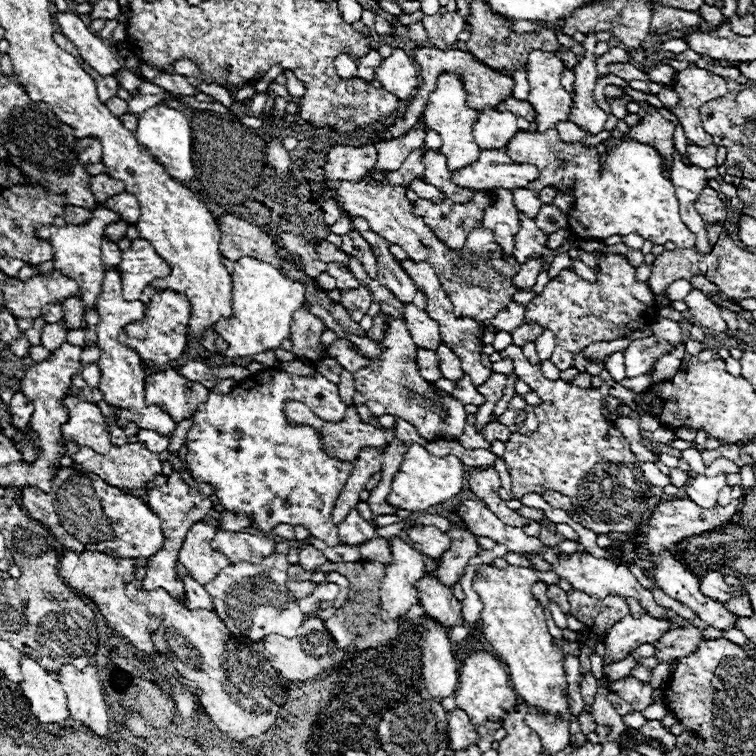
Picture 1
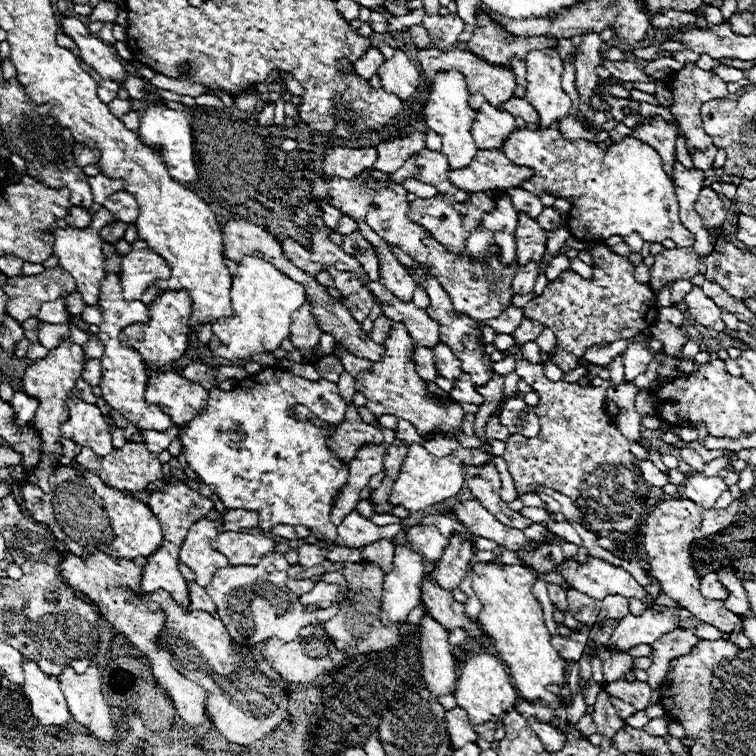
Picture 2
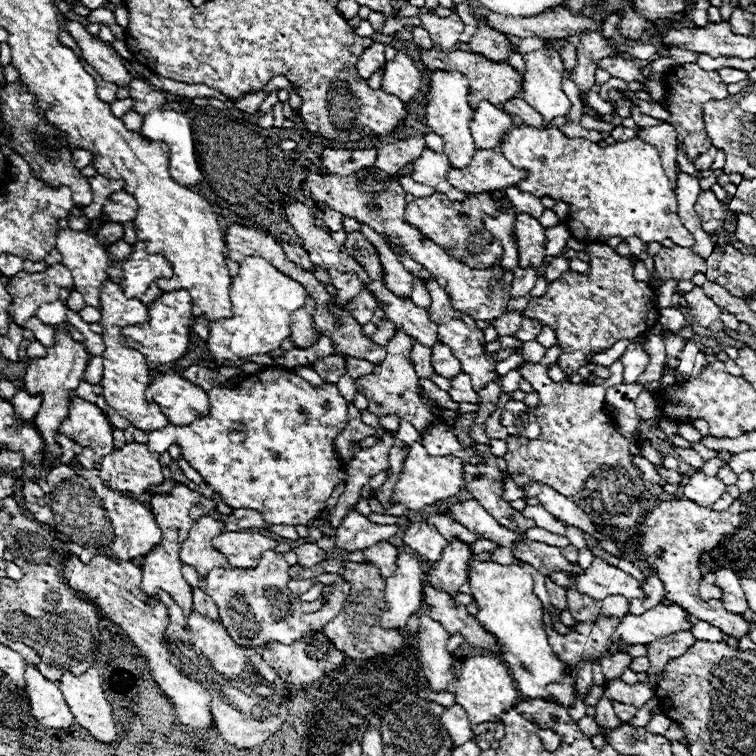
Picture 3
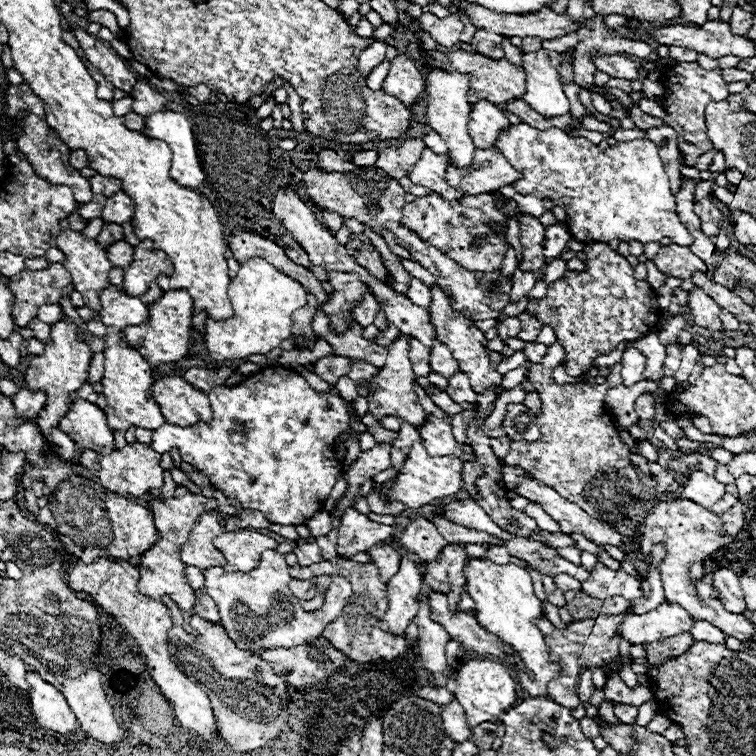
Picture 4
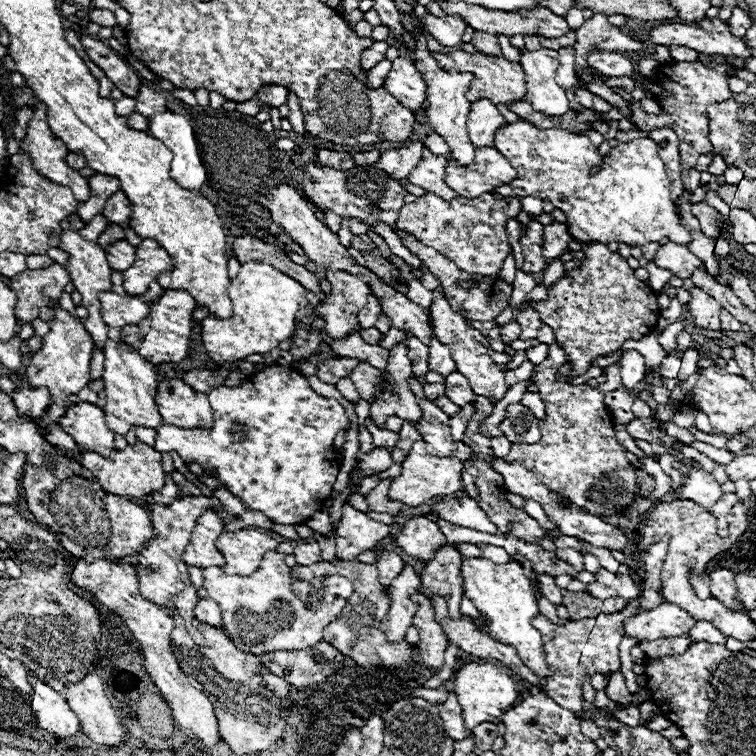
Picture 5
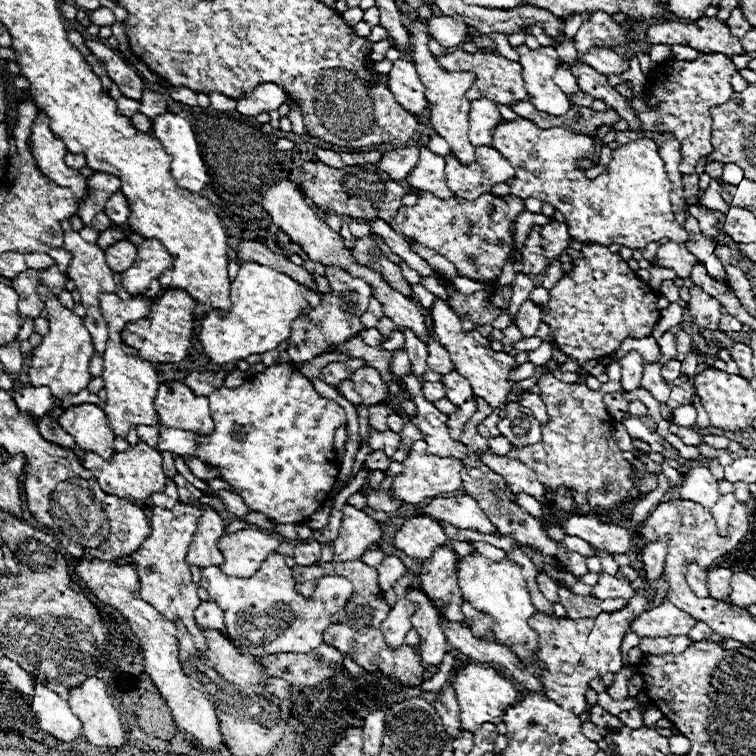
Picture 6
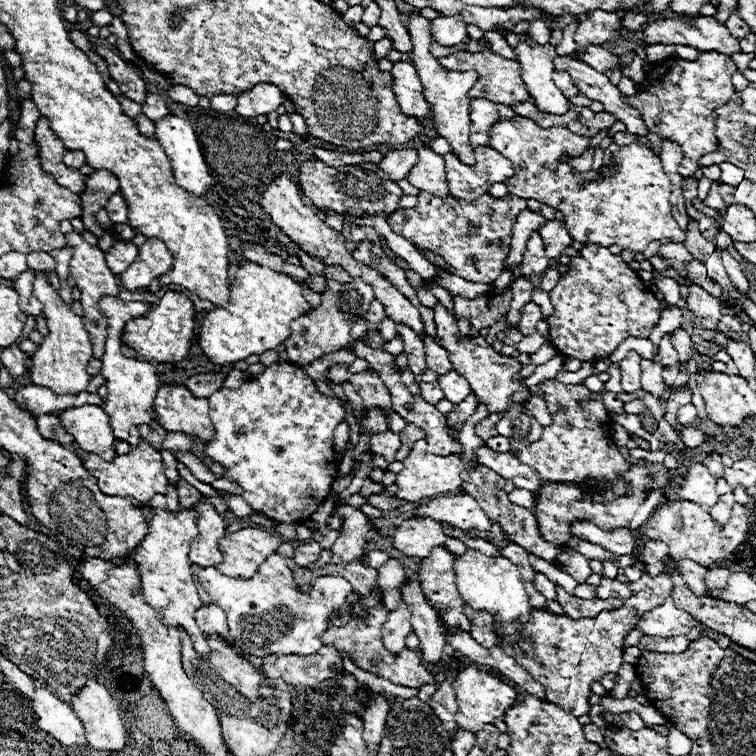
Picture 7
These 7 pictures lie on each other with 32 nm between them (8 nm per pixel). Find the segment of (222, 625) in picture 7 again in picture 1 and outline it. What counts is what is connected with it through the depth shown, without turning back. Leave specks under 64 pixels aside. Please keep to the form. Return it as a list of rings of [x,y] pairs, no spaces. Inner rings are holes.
[[[178,576],[178,578],[184,582],[184,602],[182,604],[186,608],[192,608],[192,610],[196,610],[196,608],[214,608],[212,598],[208,596],[206,588],[200,582],[196,582],[192,576]]]

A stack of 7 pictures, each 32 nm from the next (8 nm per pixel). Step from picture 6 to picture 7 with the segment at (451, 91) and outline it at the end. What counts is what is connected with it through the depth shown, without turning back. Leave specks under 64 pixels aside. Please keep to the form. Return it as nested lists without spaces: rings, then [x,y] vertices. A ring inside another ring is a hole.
[[[414,12],[410,16],[410,24],[406,28],[410,32],[412,46],[414,46],[412,64],[414,64],[418,76],[424,84],[424,98],[430,104],[432,122],[434,122],[436,132],[442,138],[448,140],[448,144],[452,146],[452,152],[460,158],[460,162],[472,164],[474,162],[474,148],[468,142],[468,136],[470,136],[470,98],[466,94],[476,84],[478,76],[476,76],[474,70],[470,70],[470,72],[452,72],[452,70],[446,70],[438,64],[438,60],[428,50],[430,42],[432,42],[432,36],[428,32],[428,24],[430,24],[430,20],[422,18],[418,12]]]

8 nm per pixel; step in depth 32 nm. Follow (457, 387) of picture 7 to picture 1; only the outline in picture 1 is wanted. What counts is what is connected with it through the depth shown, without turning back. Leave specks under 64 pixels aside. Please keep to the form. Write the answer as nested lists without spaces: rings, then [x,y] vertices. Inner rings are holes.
[[[464,376],[462,380],[458,380],[456,382],[458,384],[458,388],[454,390],[454,394],[452,396],[456,396],[462,404],[474,404],[474,406],[482,406],[486,400],[484,400],[484,396],[476,390],[476,386],[472,384],[472,380],[468,378],[468,376]]]

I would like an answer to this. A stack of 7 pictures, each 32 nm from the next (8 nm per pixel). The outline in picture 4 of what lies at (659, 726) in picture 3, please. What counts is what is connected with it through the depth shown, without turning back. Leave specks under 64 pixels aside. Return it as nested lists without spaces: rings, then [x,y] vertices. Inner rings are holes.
[[[656,714],[646,728],[651,732],[662,734],[671,725],[672,721],[667,716],[664,716],[664,714]]]

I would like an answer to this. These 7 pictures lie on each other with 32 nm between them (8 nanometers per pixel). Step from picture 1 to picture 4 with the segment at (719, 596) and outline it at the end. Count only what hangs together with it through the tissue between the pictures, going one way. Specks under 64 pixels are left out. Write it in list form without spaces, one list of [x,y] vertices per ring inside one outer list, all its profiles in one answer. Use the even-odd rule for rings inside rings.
[[[708,574],[708,582],[698,580],[696,588],[698,588],[700,598],[718,598],[718,592],[712,588],[712,574]]]

